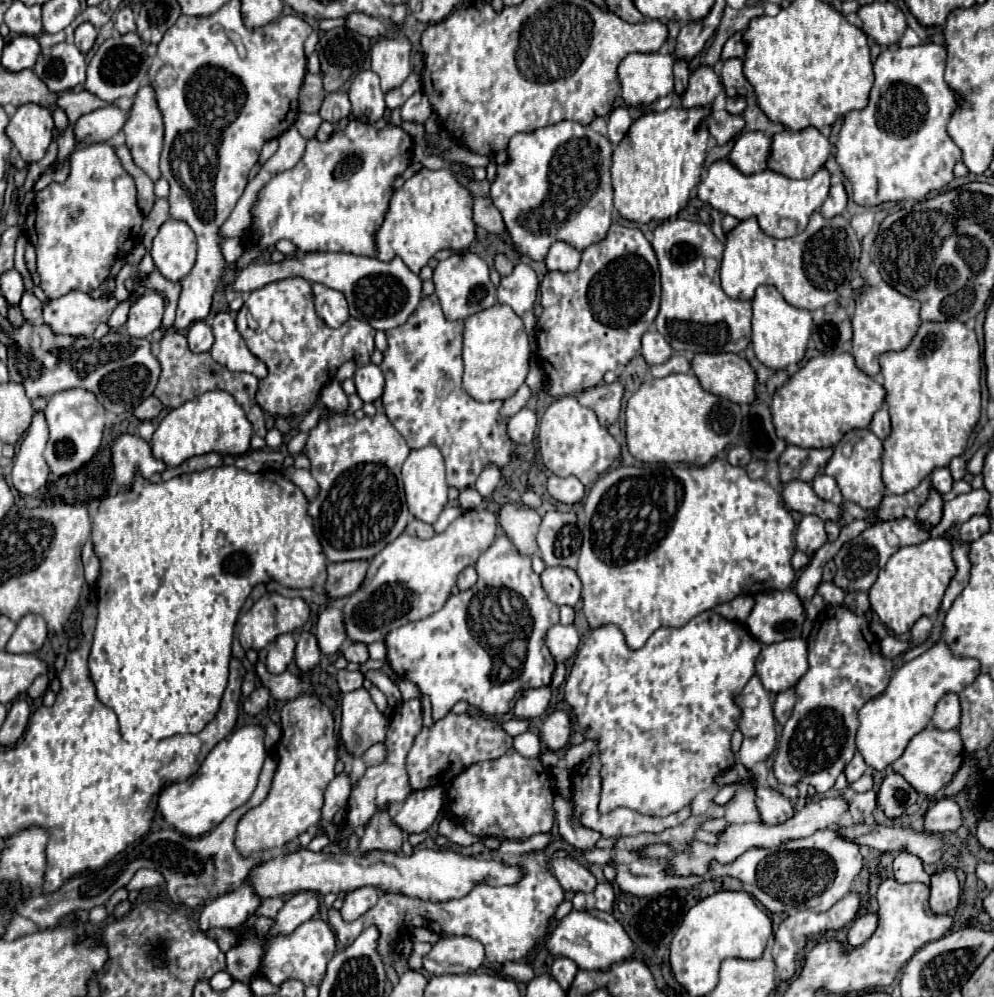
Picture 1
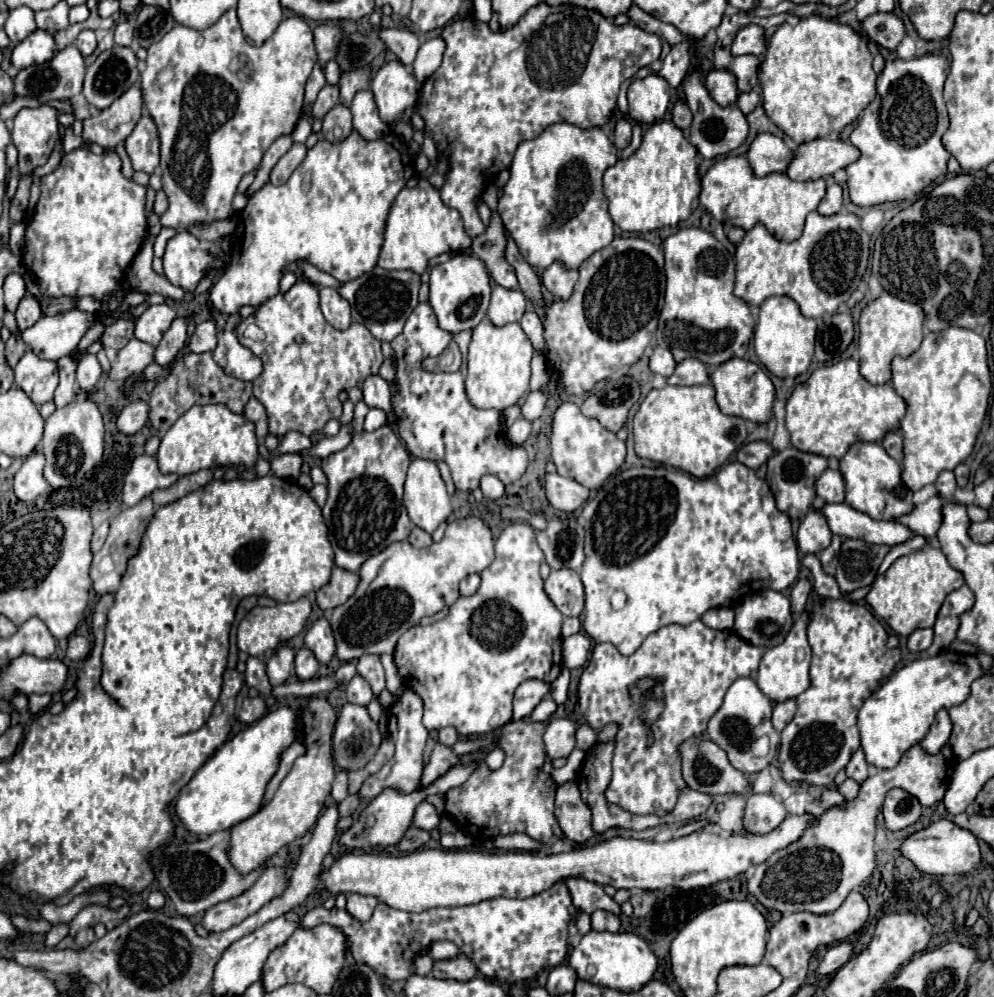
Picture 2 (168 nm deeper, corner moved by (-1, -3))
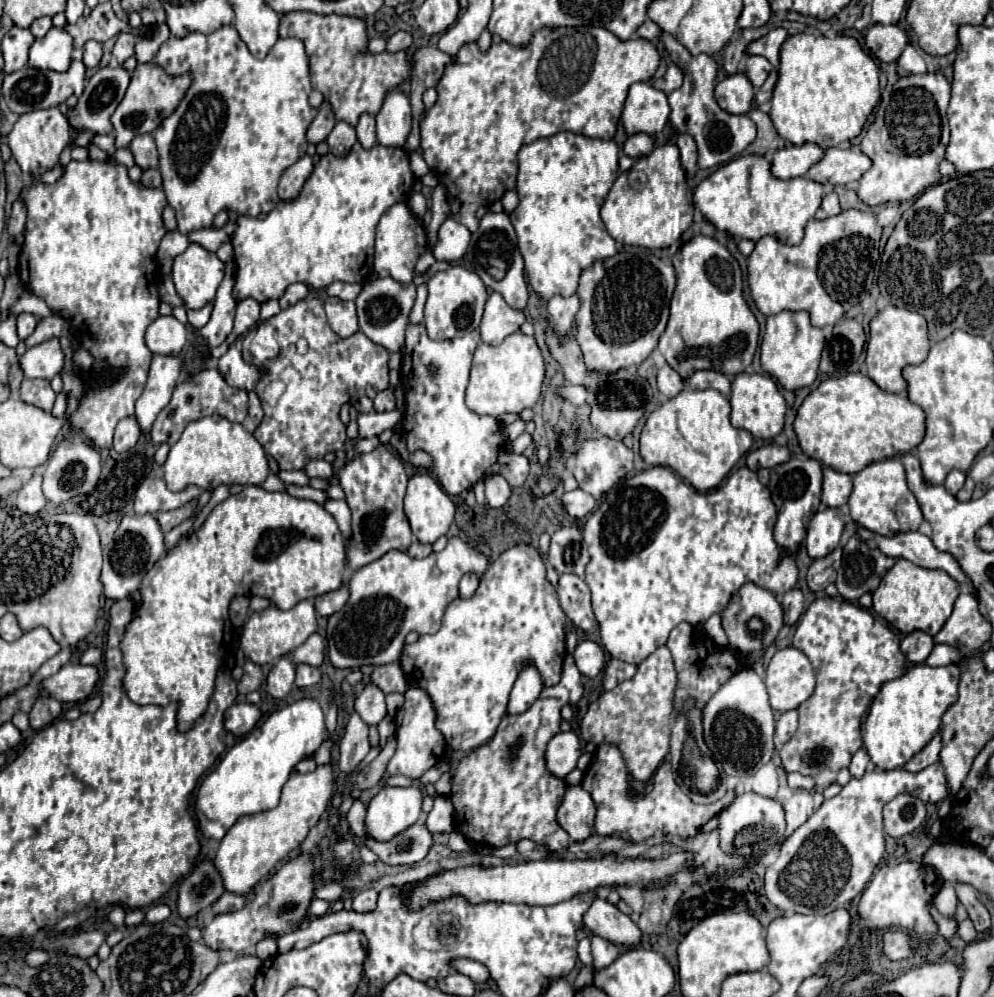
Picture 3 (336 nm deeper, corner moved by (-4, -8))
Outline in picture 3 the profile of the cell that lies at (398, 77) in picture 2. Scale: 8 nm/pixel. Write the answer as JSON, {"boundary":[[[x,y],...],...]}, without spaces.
{"boundary":[[[393,90],[387,94],[383,108],[377,114],[377,142],[381,146],[403,148],[411,132],[411,122],[409,98],[403,92]]]}

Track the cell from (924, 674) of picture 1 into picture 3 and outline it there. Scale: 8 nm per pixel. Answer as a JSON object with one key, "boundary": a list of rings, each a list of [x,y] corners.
{"boundary":[[[917,664],[903,676],[885,682],[863,724],[863,746],[867,748],[873,764],[881,770],[895,770],[911,760],[939,732],[943,712],[957,700],[957,684],[957,664],[939,668]]]}

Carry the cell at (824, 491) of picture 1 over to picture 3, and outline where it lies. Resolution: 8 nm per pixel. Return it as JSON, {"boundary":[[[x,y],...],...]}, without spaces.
{"boundary":[[[823,468],[823,494],[821,502],[831,508],[847,504],[853,490],[853,480],[849,474],[837,472],[833,468]]]}

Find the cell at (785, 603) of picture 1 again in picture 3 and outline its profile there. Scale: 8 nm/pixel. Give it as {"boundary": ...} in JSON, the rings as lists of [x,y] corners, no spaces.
{"boundary":[[[747,582],[731,596],[727,608],[721,612],[721,622],[729,638],[729,646],[733,650],[747,654],[753,650],[769,648],[775,642],[779,630],[783,628],[783,608],[779,606],[771,590],[765,590],[765,588],[755,586],[753,582]]]}

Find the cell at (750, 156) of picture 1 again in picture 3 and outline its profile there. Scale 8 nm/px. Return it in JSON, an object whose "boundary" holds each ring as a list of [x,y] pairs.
{"boundary":[[[803,144],[803,146],[785,146],[771,156],[771,172],[777,178],[789,180],[797,176],[805,176],[809,168],[825,156],[825,148],[817,144]]]}

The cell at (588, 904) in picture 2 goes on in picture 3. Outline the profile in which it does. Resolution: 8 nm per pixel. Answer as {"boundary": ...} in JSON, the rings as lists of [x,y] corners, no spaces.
{"boundary":[[[597,898],[591,904],[587,914],[583,916],[583,922],[595,936],[601,936],[611,944],[621,944],[627,948],[641,944],[643,934],[637,924],[605,898]]]}

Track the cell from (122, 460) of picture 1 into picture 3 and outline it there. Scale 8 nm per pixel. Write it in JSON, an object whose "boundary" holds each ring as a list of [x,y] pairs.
{"boundary":[[[147,478],[141,482],[141,486],[135,492],[135,514],[157,514],[175,510],[179,506],[185,506],[187,502],[193,502],[201,496],[201,490],[197,486],[189,486],[187,490],[175,494],[171,492],[163,480]]]}

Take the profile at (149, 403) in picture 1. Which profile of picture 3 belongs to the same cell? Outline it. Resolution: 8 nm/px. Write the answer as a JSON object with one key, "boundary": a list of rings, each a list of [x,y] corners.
{"boundary":[[[123,418],[123,422],[117,424],[115,436],[113,436],[113,450],[115,452],[127,452],[131,450],[139,440],[139,426],[135,426],[135,418]]]}

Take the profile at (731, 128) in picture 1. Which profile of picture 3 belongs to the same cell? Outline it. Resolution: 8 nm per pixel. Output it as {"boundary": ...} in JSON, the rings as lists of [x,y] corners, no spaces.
{"boundary":[[[663,34],[661,40],[671,60],[683,70],[683,76],[685,76],[683,86],[669,94],[669,106],[671,106],[669,124],[677,130],[677,134],[691,134],[695,138],[697,150],[699,150],[699,162],[697,162],[699,168],[711,168],[711,166],[733,160],[755,140],[755,124],[751,122],[747,114],[733,116],[717,104],[713,96],[715,78],[717,78],[717,62],[711,56],[689,54],[689,50],[683,44],[679,44],[671,34]]]}

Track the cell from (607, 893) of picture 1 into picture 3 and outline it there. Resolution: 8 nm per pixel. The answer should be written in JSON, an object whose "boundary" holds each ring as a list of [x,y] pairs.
{"boundary":[[[591,936],[591,942],[593,942],[593,960],[595,960],[593,966],[597,970],[607,968],[621,954],[619,946],[615,946],[615,944],[599,938],[599,936]]]}

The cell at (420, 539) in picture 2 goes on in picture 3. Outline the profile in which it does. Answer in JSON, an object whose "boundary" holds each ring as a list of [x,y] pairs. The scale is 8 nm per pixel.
{"boundary":[[[413,540],[413,544],[409,546],[407,554],[409,554],[409,556],[413,556],[413,558],[425,558],[425,556],[429,556],[429,554],[431,554],[431,544],[421,544],[421,542]]]}

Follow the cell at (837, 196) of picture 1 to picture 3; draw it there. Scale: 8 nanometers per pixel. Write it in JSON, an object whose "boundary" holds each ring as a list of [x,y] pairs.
{"boundary":[[[831,192],[831,194],[823,196],[823,202],[821,202],[821,206],[819,206],[817,214],[815,214],[815,220],[825,220],[825,218],[831,218],[831,216],[837,216],[839,212],[841,212],[839,198],[837,198],[835,192]]]}

